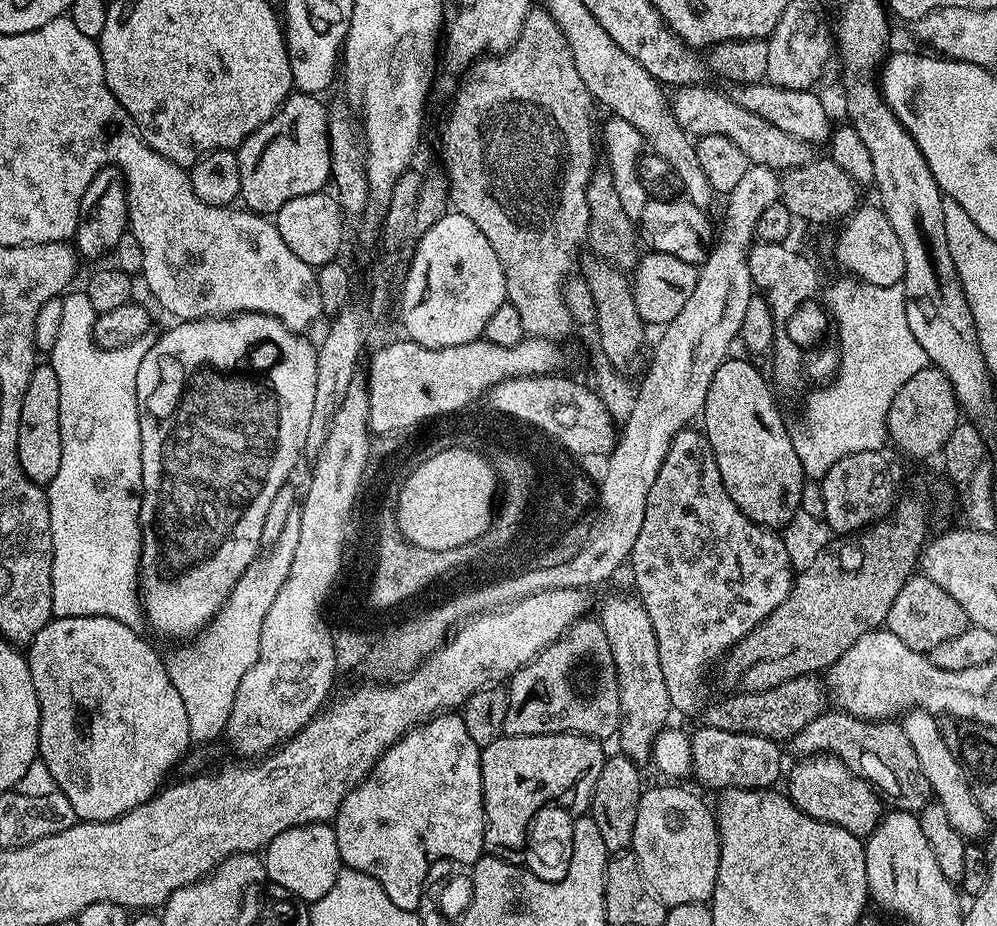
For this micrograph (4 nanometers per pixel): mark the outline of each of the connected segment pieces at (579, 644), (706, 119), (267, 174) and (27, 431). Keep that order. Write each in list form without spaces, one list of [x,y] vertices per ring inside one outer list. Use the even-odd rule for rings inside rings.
[[[581,618],[552,644],[542,649],[536,657],[507,681],[505,736],[551,736],[561,732],[583,734],[593,738],[617,735],[620,727],[620,695],[616,682],[616,667],[610,654],[610,642],[602,630],[599,619]]]
[[[680,86],[670,96],[674,118],[689,136],[699,138],[722,134],[722,138],[728,138],[734,142],[734,146],[738,146],[738,150],[742,150],[742,154],[746,154],[749,164],[767,168],[787,170],[813,162],[813,145],[807,144],[802,138],[794,138],[794,134],[786,134],[786,130],[778,130],[778,126],[766,122],[766,118],[758,118],[758,114],[750,114],[750,110],[738,106],[738,102],[734,102],[723,91],[704,87]]]
[[[293,91],[284,104],[261,128],[244,139],[236,152],[240,171],[240,200],[250,212],[275,214],[290,198],[302,198],[302,194],[314,194],[329,183],[332,174],[330,142],[328,141],[329,105],[323,104],[319,95],[311,92]]]
[[[37,363],[36,369],[30,374],[30,386],[26,386],[26,394],[22,398],[16,453],[26,478],[41,486],[51,484],[62,466],[62,430],[58,418],[58,374],[54,374],[51,363]]]

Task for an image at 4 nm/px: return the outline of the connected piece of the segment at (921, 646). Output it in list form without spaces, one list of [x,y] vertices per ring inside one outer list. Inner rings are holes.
[[[914,574],[906,586],[898,590],[898,598],[894,598],[886,621],[888,631],[893,632],[901,642],[906,642],[910,650],[925,654],[934,650],[934,646],[946,642],[946,638],[962,634],[969,626],[966,610],[962,610],[962,606],[958,606],[958,602],[954,602],[954,598],[950,598],[942,586],[930,582],[930,578],[923,574]]]

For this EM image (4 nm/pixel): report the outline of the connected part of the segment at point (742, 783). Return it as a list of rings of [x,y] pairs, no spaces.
[[[700,726],[689,739],[692,763],[691,775],[697,776],[708,788],[723,790],[726,788],[754,788],[768,790],[773,787],[776,779],[781,779],[780,748],[775,740],[768,740],[765,736],[755,736],[745,732],[727,732],[717,728]]]

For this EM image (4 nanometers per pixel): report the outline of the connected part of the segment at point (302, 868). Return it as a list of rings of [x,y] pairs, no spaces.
[[[331,823],[327,824],[303,824],[294,826],[290,830],[282,830],[278,838],[274,838],[263,849],[262,859],[264,861],[264,874],[269,881],[273,880],[280,888],[285,888],[285,893],[291,894],[297,900],[305,902],[315,902],[321,900],[330,886],[334,886],[336,873],[340,871],[342,865],[338,854],[338,842],[336,841],[336,829]]]

